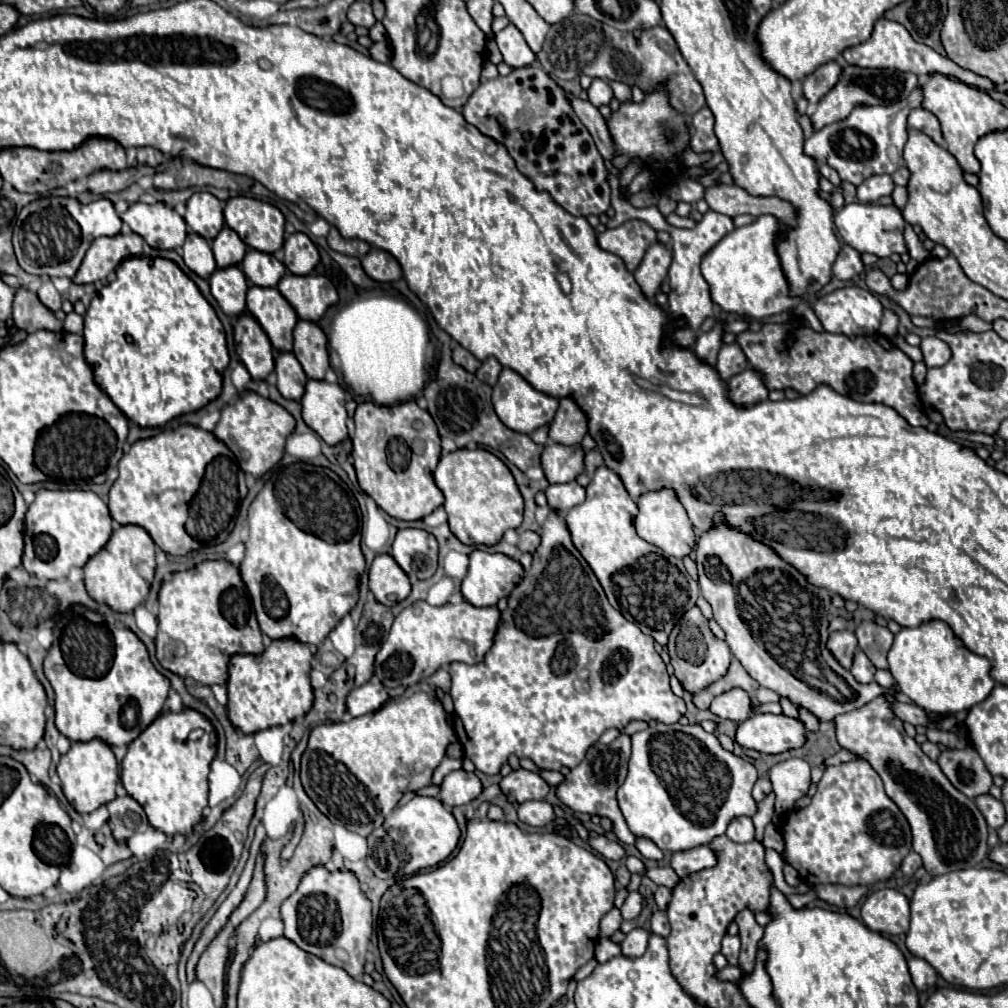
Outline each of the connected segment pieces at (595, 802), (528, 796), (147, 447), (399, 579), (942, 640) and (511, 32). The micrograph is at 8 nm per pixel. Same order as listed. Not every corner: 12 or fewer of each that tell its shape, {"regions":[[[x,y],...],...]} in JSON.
{"regions":[[[631,739],[595,745],[555,787],[573,811],[609,817],[633,845],[617,791]],[[527,769],[499,785],[511,803],[545,799],[549,785]],[[195,425],[135,441],[109,491],[111,517],[171,555],[207,463],[234,456]],[[383,553],[369,569],[369,589],[393,607],[411,583],[395,559]],[[939,619],[895,635],[899,689],[927,711],[967,711],[991,663]],[[509,23],[495,35],[507,65],[535,61],[525,37]]]}

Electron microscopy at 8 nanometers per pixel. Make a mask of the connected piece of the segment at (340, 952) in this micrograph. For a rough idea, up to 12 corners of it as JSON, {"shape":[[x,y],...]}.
{"shape":[[311,867],[285,937],[363,977],[371,901],[349,869]]}

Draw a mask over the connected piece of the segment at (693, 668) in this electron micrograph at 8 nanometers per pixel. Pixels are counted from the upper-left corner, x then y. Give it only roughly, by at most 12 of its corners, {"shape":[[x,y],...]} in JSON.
{"shape":[[699,607],[669,635],[675,677],[689,693],[721,679],[731,661]]}

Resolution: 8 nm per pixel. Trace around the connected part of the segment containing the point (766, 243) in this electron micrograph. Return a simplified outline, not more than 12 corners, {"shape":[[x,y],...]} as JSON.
{"shape":[[775,215],[725,235],[701,263],[727,313],[801,305],[777,255]]}

